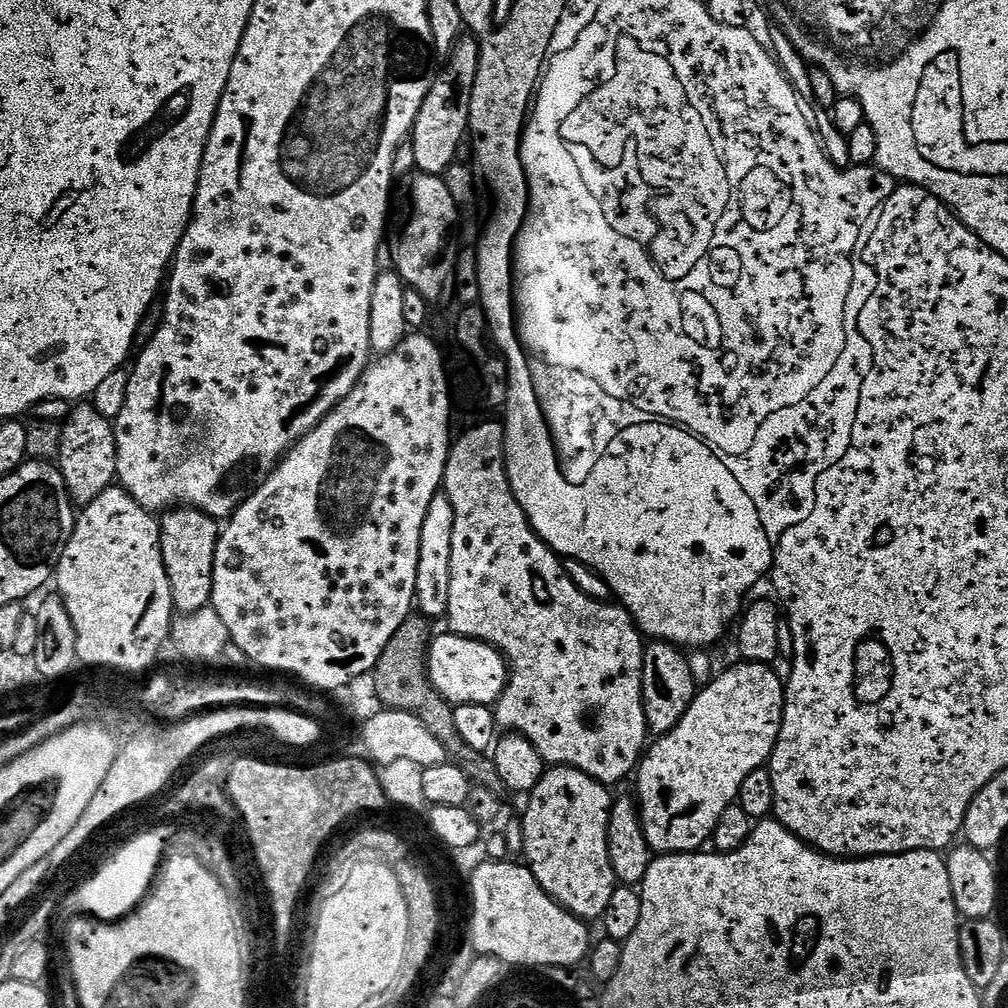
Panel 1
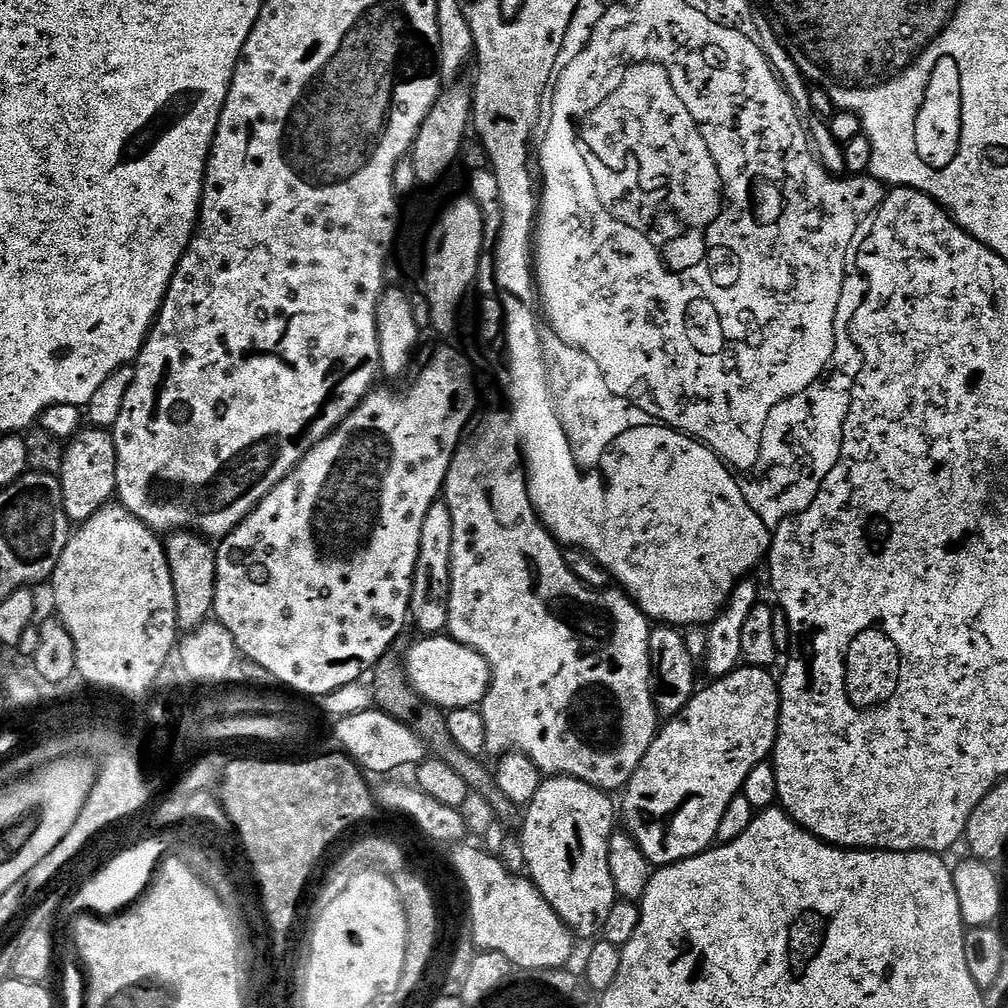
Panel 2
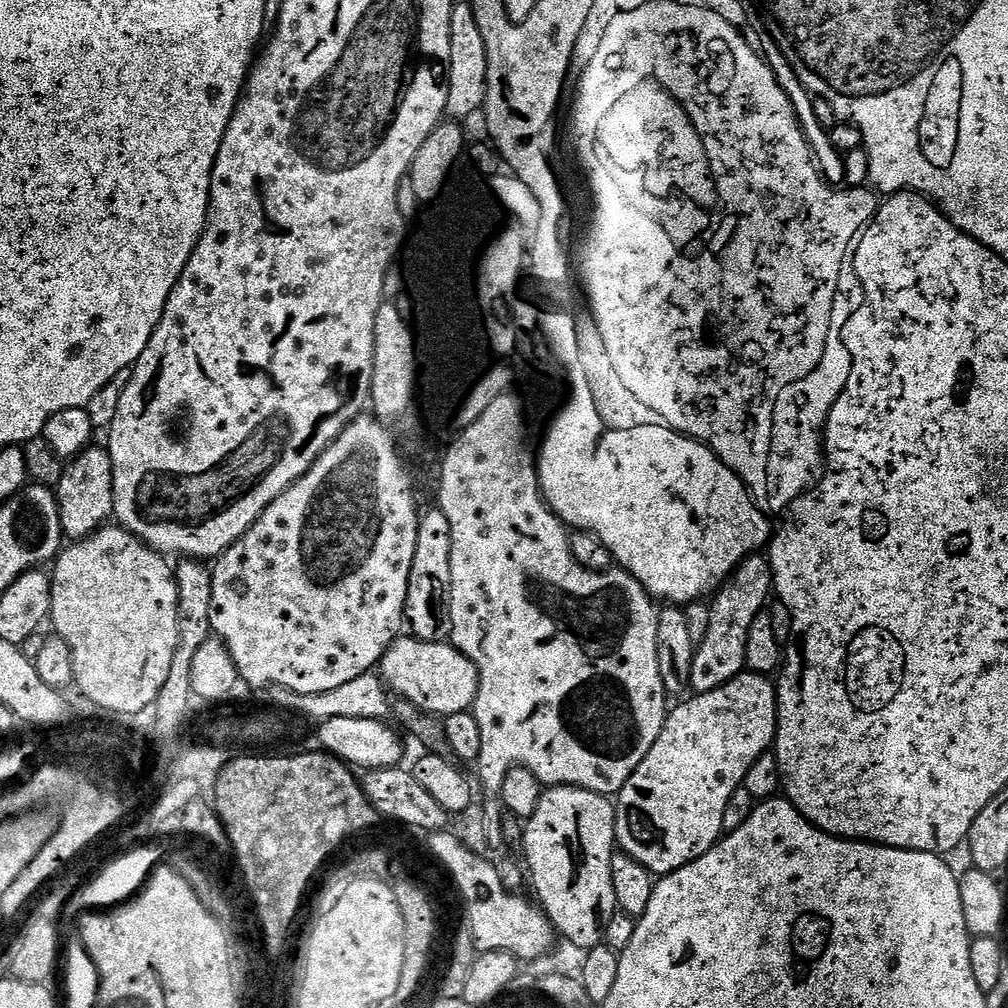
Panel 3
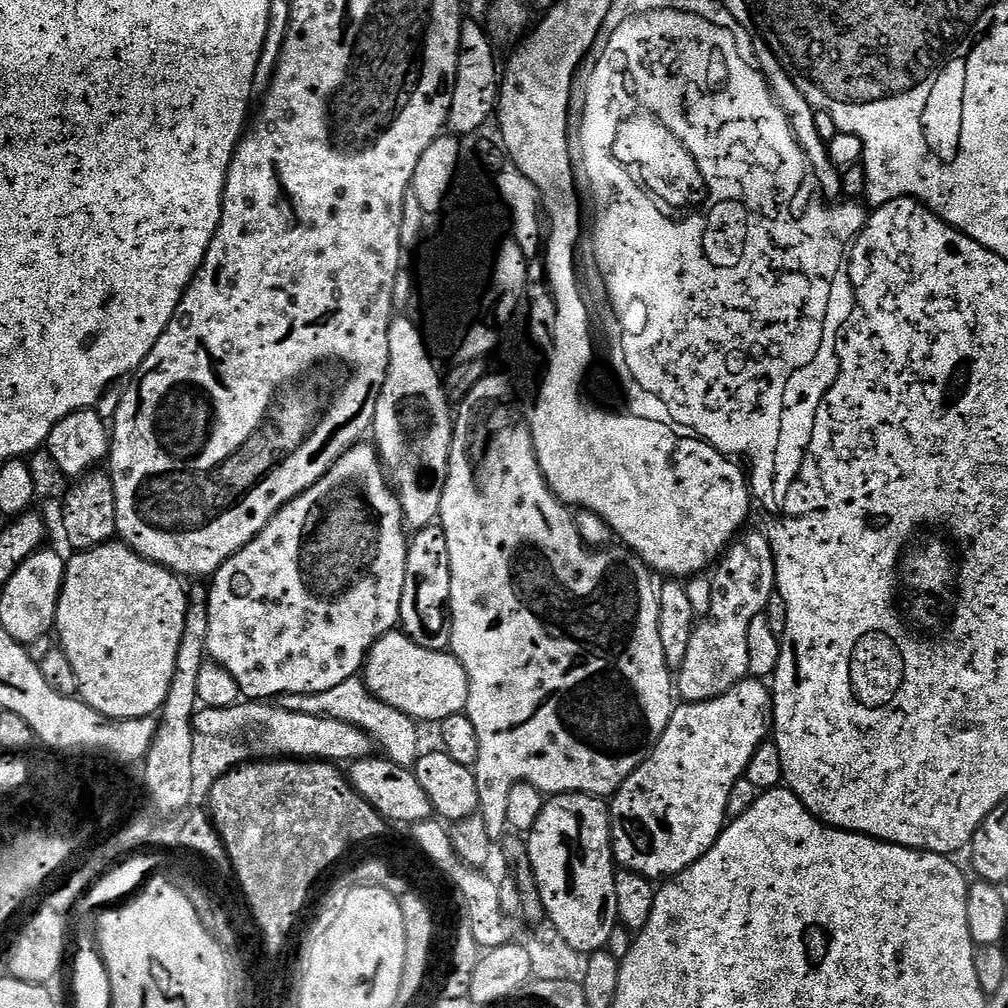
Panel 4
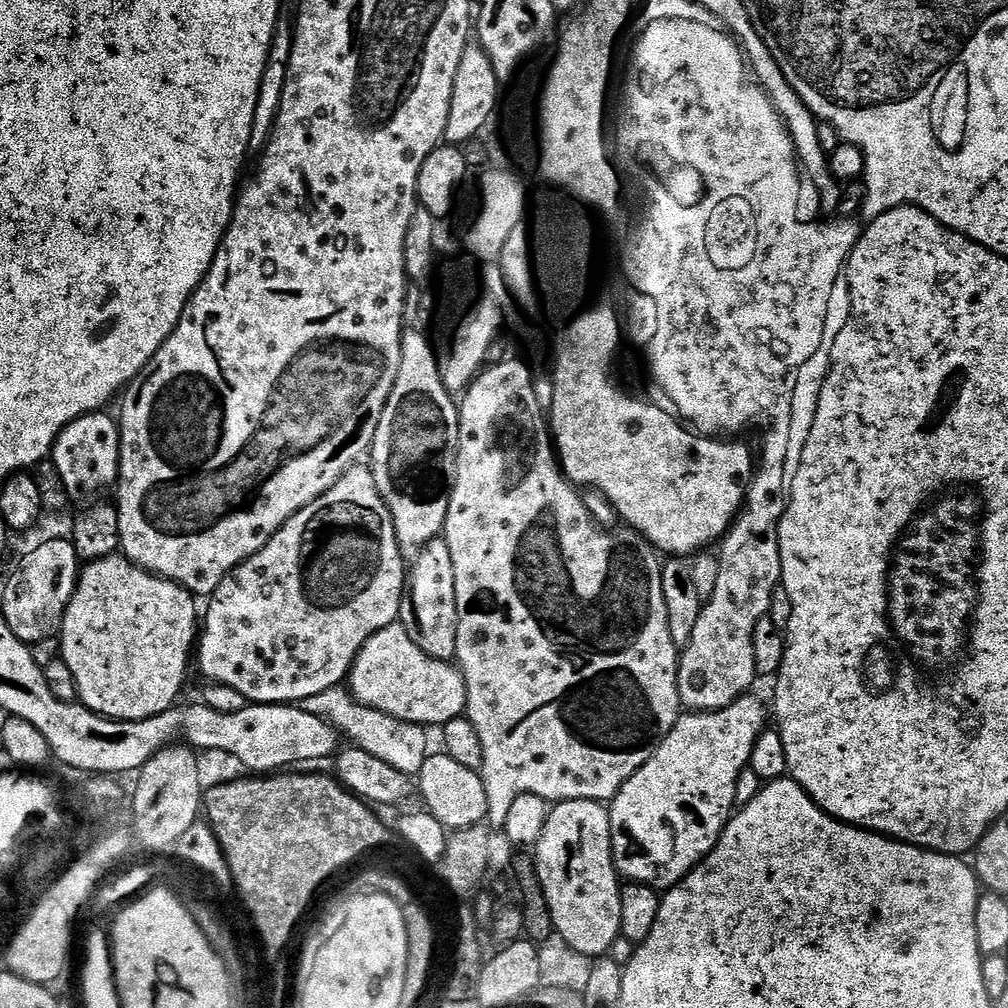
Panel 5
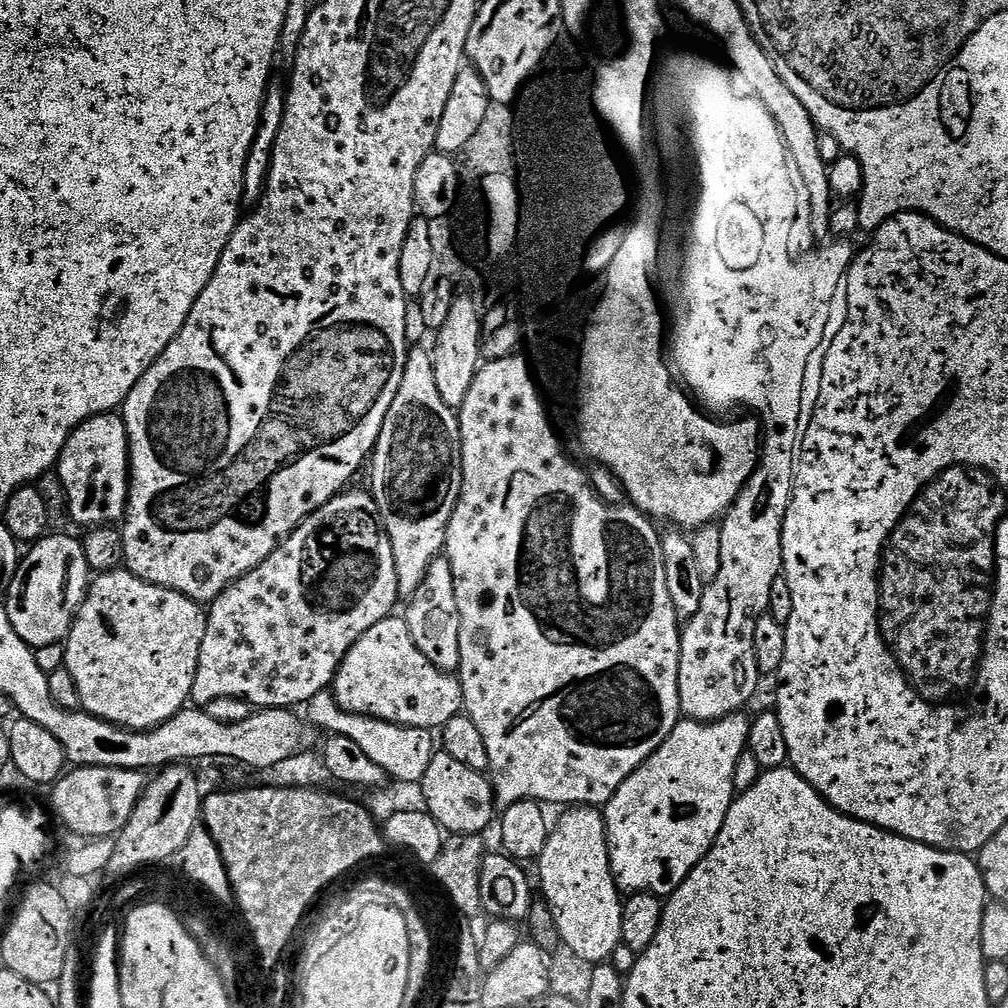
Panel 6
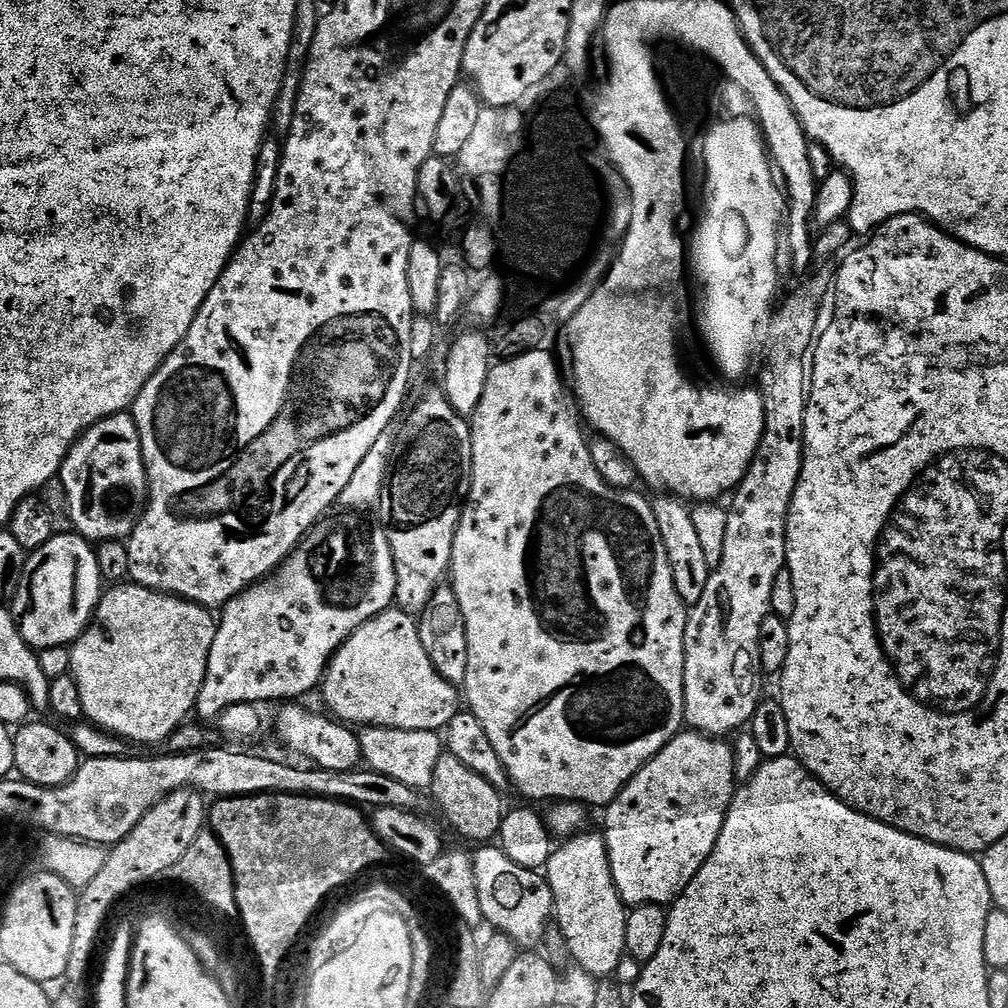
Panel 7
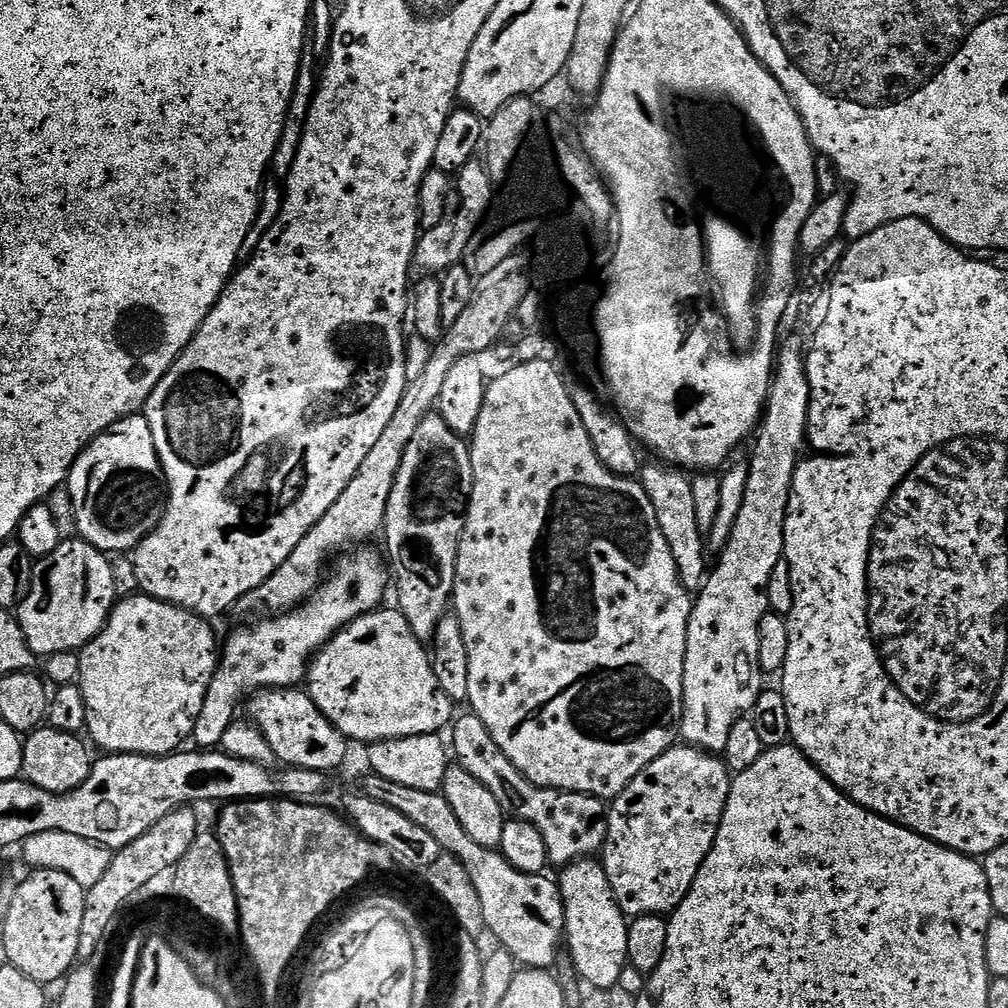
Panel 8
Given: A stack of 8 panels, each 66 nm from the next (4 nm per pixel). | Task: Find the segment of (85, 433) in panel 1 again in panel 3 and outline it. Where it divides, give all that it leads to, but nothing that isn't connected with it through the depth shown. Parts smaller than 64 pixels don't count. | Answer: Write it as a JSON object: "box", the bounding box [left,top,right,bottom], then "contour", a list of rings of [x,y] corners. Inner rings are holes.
{"box":[55,444,114,542],"contour":[[[98,444],[84,449],[65,467],[55,493],[59,502],[59,520],[67,539],[74,542],[84,539],[103,527],[114,514],[113,462],[107,449],[98,447]]]}

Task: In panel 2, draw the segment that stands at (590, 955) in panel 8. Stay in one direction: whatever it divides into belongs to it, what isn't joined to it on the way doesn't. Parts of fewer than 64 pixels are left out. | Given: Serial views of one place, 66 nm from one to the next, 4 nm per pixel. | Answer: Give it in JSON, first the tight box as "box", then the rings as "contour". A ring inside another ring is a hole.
{"box":[518,776,618,938],"contour":[[[554,776],[545,779],[538,786],[538,794],[534,794],[534,798],[523,809],[524,814],[524,827],[520,829],[518,835],[520,838],[521,846],[525,852],[525,862],[527,864],[527,875],[530,877],[536,889],[546,898],[546,902],[550,902],[550,906],[555,910],[564,923],[572,929],[573,933],[580,938],[596,938],[604,931],[607,924],[607,919],[610,917],[610,912],[613,910],[618,897],[614,890],[614,878],[610,878],[610,858],[608,851],[610,850],[610,838],[618,824],[618,808],[612,805],[613,797],[609,793],[603,792],[600,788],[590,786],[586,782],[582,782],[573,776]]]}

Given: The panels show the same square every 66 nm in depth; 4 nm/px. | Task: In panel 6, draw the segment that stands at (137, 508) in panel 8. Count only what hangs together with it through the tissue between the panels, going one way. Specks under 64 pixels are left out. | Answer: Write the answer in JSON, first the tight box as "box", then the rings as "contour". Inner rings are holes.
{"box":[58,412,128,529],"contour":[[[104,412],[82,421],[68,435],[60,452],[58,473],[68,498],[66,512],[71,523],[85,524],[85,529],[103,528],[123,521],[128,510],[128,435],[123,415]]]}

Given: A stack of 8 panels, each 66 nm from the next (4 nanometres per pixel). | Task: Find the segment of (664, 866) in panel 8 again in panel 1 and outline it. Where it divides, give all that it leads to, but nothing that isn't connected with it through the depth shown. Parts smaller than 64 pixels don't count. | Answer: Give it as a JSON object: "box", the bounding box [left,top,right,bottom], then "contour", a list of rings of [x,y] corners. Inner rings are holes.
{"box":[634,662,785,854],"contour":[[[736,662],[733,668],[725,667],[723,671],[717,675],[715,680],[703,685],[697,691],[696,697],[690,702],[690,706],[686,710],[686,714],[682,718],[682,722],[678,722],[678,726],[674,726],[674,730],[670,730],[667,734],[659,737],[641,756],[639,765],[634,773],[634,781],[636,780],[635,799],[638,801],[640,810],[640,821],[642,822],[642,830],[646,834],[646,842],[652,847],[653,853],[656,854],[679,854],[682,852],[699,852],[711,841],[714,834],[714,826],[718,826],[718,818],[722,818],[722,814],[731,804],[737,803],[742,781],[750,774],[754,774],[754,770],[765,767],[768,761],[772,759],[772,751],[778,742],[778,734],[780,727],[784,721],[784,689],[785,681],[780,680],[780,676],[775,671],[775,667],[767,664],[749,664],[747,662]]]}

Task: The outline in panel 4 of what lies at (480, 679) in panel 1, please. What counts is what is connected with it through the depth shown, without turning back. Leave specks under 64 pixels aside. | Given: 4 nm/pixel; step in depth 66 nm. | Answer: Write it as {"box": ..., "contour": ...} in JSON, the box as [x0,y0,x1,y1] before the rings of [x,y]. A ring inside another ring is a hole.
{"box":[362,630,468,722],"contour":[[[400,630],[386,633],[368,651],[362,679],[378,699],[417,722],[439,722],[464,712],[468,706],[468,674],[458,662],[458,658],[448,650],[426,650]]]}

